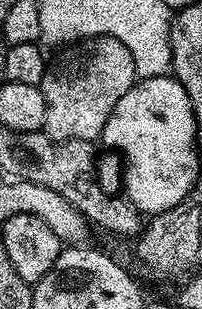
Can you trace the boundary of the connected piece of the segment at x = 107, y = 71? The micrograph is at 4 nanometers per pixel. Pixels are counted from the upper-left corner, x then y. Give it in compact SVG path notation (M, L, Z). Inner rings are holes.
M106 35L80 40L58 55L61 56L54 63L52 60L46 66L40 86L47 101L43 130L58 143L68 139L100 140L103 125L107 125L107 117L111 117L111 109L115 109L119 97L138 82L135 57L131 57L131 49L127 49L123 41L115 41L115 37Z

